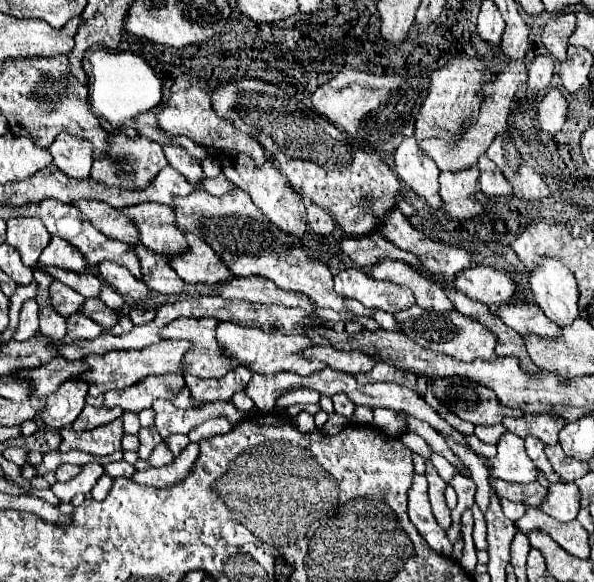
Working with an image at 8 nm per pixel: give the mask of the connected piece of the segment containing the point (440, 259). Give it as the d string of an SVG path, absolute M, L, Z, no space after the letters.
M393 210L383 218L383 222L379 224L379 232L395 246L415 252L425 268L437 276L455 276L459 268L471 266L473 262L471 252L467 252L465 248L435 242L423 232L415 230L399 210Z

